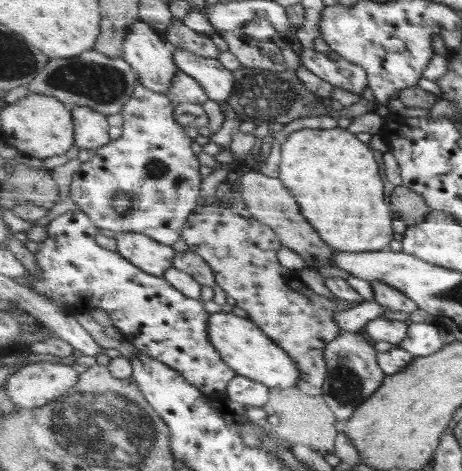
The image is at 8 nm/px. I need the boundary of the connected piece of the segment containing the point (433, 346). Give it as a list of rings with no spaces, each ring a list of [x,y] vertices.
[[[438,322],[412,323],[408,337],[400,345],[416,356],[434,355],[445,346],[438,331]]]

